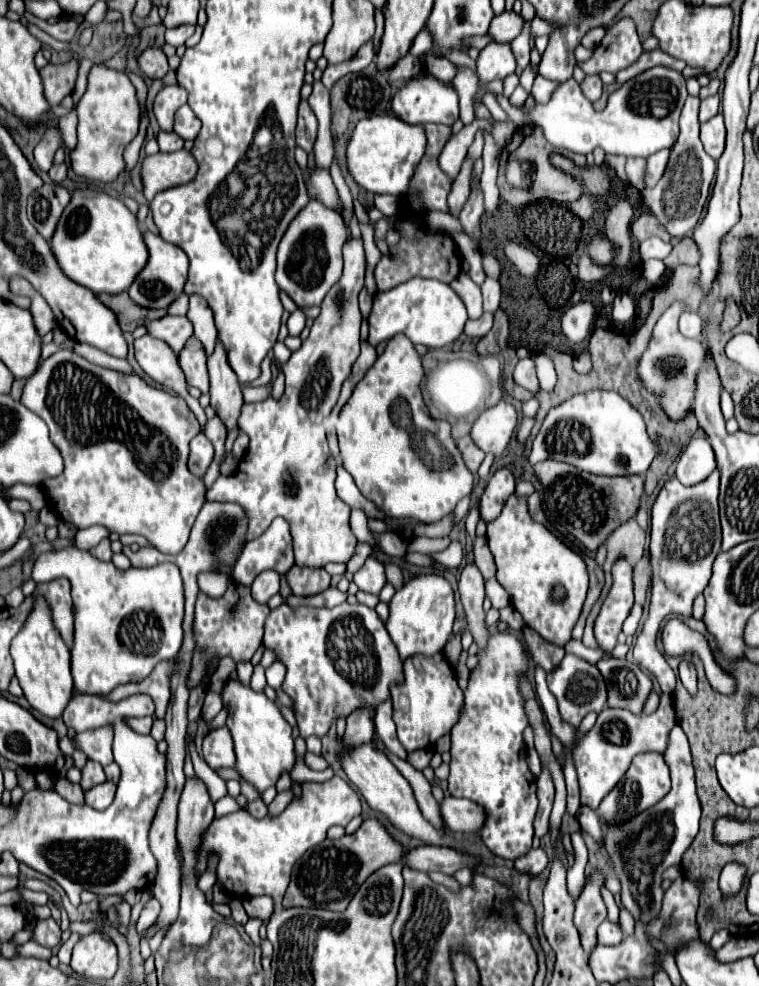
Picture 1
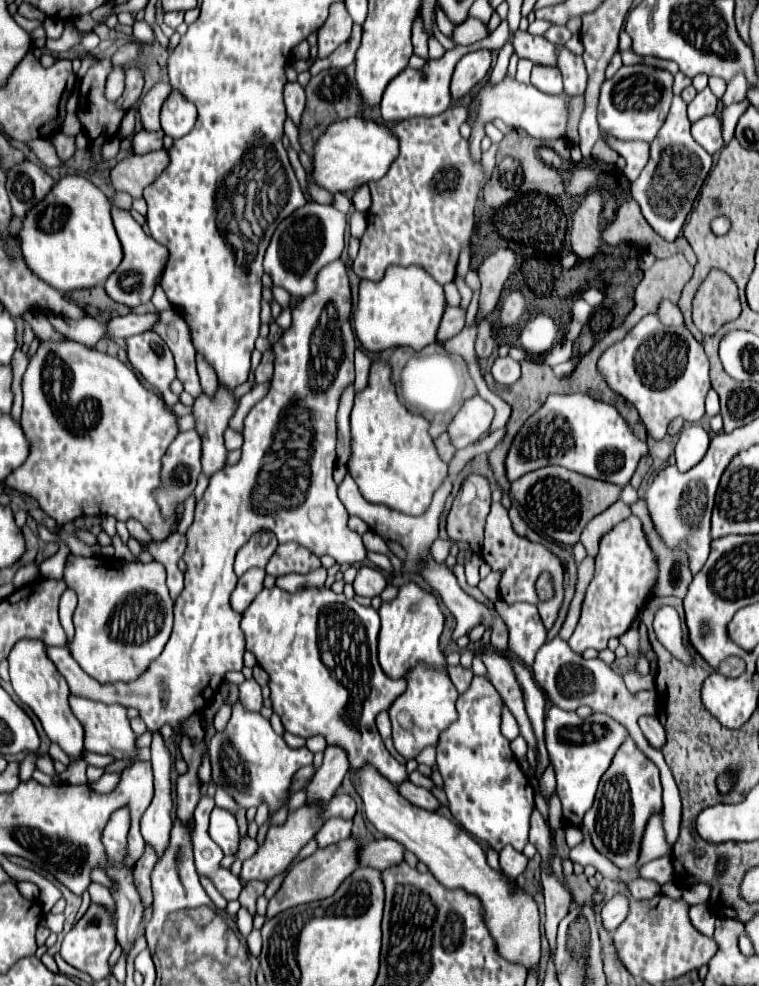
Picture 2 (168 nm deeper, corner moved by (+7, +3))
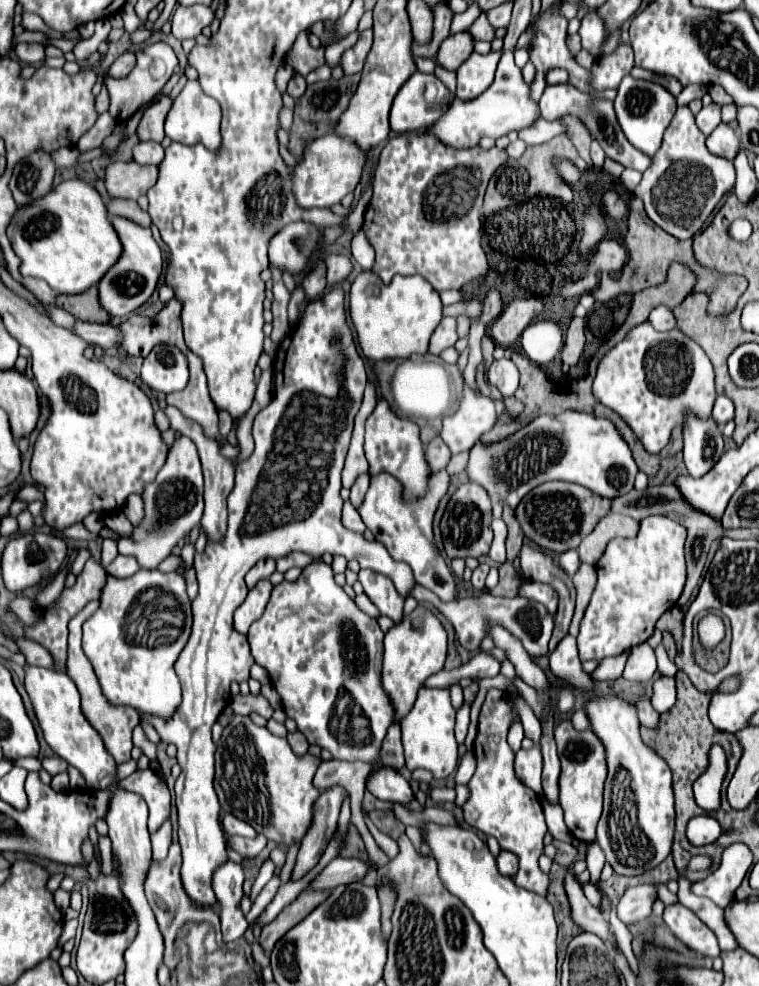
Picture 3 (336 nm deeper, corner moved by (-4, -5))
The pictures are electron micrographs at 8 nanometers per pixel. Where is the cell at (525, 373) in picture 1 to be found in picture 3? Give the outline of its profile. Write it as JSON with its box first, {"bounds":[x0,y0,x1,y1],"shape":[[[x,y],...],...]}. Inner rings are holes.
{"bounds":[488,358,520,398],"shape":[[[504,358],[504,360],[496,360],[490,366],[488,380],[490,380],[492,386],[496,386],[502,392],[504,398],[510,398],[518,390],[520,372],[518,372],[516,364],[510,358]]]}

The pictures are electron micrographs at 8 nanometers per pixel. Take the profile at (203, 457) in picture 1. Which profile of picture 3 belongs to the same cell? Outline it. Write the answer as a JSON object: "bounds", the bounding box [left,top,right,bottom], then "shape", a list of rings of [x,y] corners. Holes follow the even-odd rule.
{"bounds":[118,433,204,568],"shape":[[[176,433],[176,442],[172,444],[166,464],[158,472],[156,480],[146,486],[144,490],[144,508],[146,516],[140,526],[134,528],[130,538],[120,538],[118,552],[124,556],[134,556],[140,564],[140,568],[156,568],[166,556],[170,556],[172,548],[180,544],[180,540],[186,538],[186,534],[200,524],[202,510],[204,510],[204,478],[202,478],[202,466],[198,458],[196,444]]]}

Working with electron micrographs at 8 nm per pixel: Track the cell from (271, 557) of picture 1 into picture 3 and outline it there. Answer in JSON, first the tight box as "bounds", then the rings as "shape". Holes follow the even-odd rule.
{"bounds":[246,558,276,588],"shape":[[[262,558],[258,560],[250,572],[246,574],[246,584],[248,588],[252,588],[258,580],[264,580],[264,578],[270,578],[270,574],[276,570],[276,560],[274,558]]]}

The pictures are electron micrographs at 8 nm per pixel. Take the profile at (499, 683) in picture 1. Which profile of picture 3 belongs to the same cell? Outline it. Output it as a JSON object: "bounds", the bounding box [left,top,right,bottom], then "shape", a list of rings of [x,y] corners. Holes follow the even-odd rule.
{"bounds":[464,690,548,894],"shape":[[[488,690],[478,716],[478,734],[474,740],[476,772],[468,782],[470,796],[464,810],[464,820],[468,826],[480,830],[486,836],[494,836],[502,850],[514,852],[520,858],[520,876],[514,882],[526,890],[546,894],[548,876],[538,868],[538,858],[544,850],[544,810],[538,794],[520,782],[514,770],[514,750],[506,744],[508,728],[514,720],[514,700],[508,690]]]}

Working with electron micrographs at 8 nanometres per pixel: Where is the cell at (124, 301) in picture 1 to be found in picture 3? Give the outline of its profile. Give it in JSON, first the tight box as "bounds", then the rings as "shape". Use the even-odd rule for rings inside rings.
{"bounds":[58,286,112,324],"shape":[[[92,286],[84,294],[76,296],[58,296],[58,306],[70,312],[74,318],[84,322],[98,322],[98,324],[110,324],[112,316],[100,306],[98,300],[98,286]]]}

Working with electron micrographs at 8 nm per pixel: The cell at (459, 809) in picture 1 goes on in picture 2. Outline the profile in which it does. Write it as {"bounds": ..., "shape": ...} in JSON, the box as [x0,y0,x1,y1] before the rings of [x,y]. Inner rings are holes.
{"bounds":[395,780,439,812],"shape":[[[409,780],[401,782],[401,784],[395,786],[395,788],[397,788],[397,792],[399,792],[405,800],[409,800],[411,804],[415,804],[415,806],[419,806],[419,808],[425,808],[425,810],[429,810],[429,812],[435,812],[435,810],[439,808],[439,800],[437,800],[429,790],[419,788],[419,786],[415,786],[413,782],[409,782]]]}

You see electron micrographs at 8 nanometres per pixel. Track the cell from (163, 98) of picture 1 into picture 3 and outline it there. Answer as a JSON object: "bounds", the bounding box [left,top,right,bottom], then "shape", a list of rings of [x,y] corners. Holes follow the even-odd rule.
{"bounds":[138,96,172,142],"shape":[[[162,96],[160,102],[156,102],[154,106],[150,106],[144,112],[142,122],[138,126],[140,140],[154,140],[154,142],[164,140],[164,120],[166,120],[166,114],[168,114],[170,106],[172,106],[172,98]]]}

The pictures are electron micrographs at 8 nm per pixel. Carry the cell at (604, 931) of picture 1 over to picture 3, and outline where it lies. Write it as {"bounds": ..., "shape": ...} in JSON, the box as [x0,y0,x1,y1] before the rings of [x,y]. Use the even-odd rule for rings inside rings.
{"bounds":[618,884,656,924],"shape":[[[644,884],[644,886],[634,886],[624,892],[624,896],[618,902],[618,918],[626,924],[638,924],[646,920],[652,914],[652,904],[656,900],[656,886]]]}

